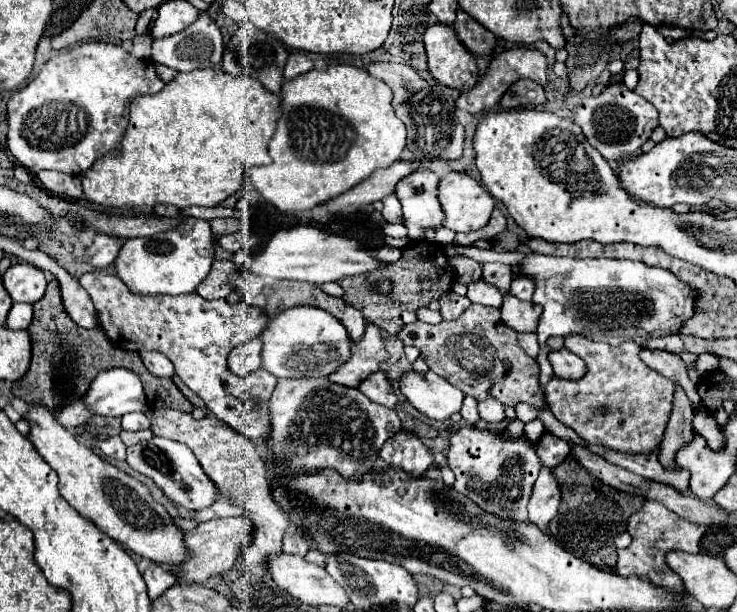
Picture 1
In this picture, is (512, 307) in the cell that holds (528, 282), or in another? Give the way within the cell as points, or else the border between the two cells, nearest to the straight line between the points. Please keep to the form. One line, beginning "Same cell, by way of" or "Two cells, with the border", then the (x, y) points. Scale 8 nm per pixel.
Two cells, with the border (509, 292), (512, 296), (518, 297), (519, 299), (525, 301), (532, 300)

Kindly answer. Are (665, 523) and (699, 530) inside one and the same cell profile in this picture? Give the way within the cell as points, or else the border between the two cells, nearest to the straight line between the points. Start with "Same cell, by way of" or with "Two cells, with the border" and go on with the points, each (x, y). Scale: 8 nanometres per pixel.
Same cell, by way of (682, 524)

